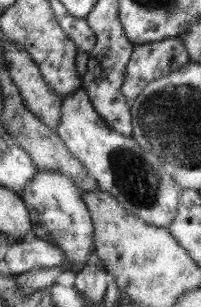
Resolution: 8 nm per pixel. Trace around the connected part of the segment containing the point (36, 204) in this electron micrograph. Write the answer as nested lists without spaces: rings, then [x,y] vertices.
[[[59,171],[38,172],[28,182],[21,195],[33,221],[32,233],[34,237],[60,248],[64,252],[64,260],[71,262],[76,269],[96,261],[94,224],[82,197],[83,190],[68,176]]]

